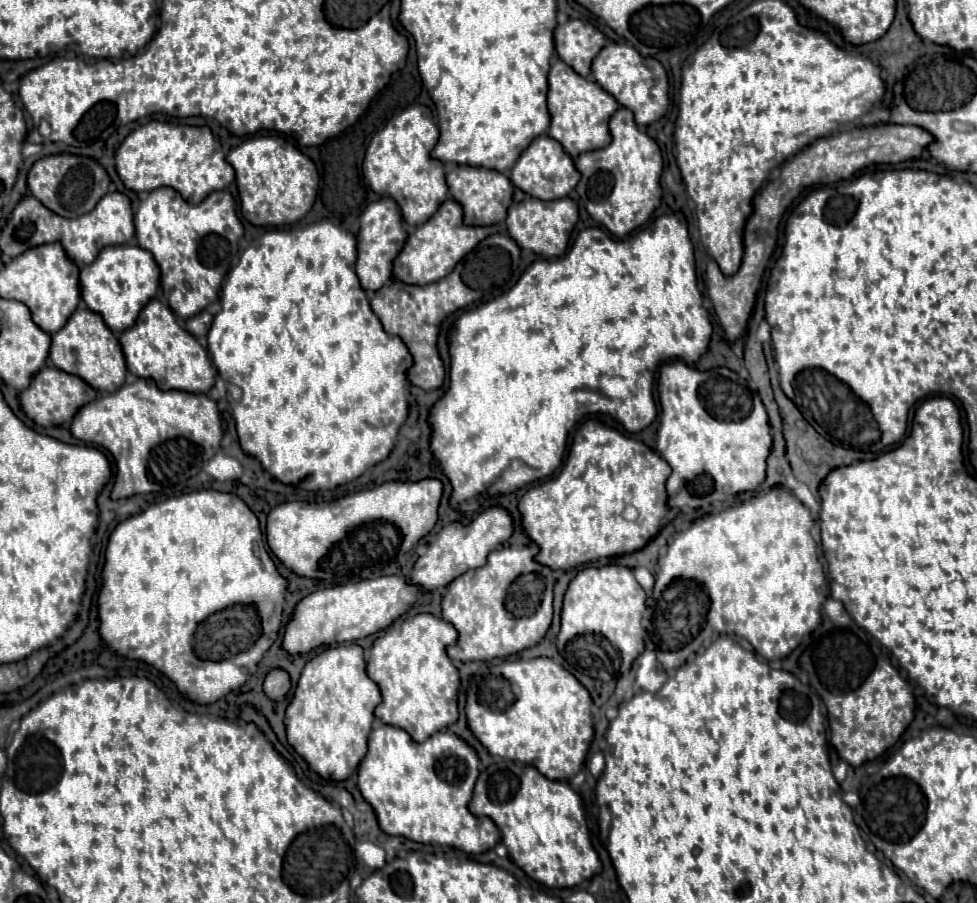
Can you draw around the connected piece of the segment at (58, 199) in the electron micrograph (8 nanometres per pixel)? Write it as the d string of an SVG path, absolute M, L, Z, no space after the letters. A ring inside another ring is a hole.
M52 154L40 158L28 172L28 188L30 192L52 212L76 218L88 214L98 200L108 192L110 176L106 170L92 158L86 156L72 156L72 154Z

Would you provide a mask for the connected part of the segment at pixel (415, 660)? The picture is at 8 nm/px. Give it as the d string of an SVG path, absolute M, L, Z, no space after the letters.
M416 614L392 624L368 654L368 676L380 686L382 702L376 718L404 728L416 742L424 742L458 720L458 668L446 654L446 646L458 640L456 628L432 614Z

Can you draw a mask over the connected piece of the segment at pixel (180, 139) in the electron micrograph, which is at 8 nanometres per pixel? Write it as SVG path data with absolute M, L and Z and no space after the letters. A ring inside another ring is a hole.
M152 120L136 130L132 130L120 148L116 150L116 172L120 174L126 188L132 188L136 192L142 190L156 190L160 186L170 186L182 194L184 200L198 204L202 202L210 192L224 190L234 182L234 168L226 162L222 144L214 138L212 130L208 126L186 126L186 124L168 124Z

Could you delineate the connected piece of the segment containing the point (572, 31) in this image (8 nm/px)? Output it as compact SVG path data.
M582 20L560 24L554 32L554 40L558 56L580 76L590 76L592 60L606 44L606 36L596 26Z

